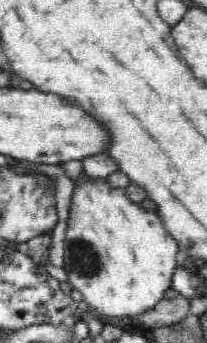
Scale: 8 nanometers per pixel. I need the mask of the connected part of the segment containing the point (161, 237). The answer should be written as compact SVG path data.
M89 179L75 187L71 211L68 213L67 236L65 238L63 269L67 271L67 282L72 289L83 294L83 300L99 314L99 319L138 318L166 297L172 287L172 275L177 269L182 254L173 236L166 231L161 217L139 207L130 200L126 189L113 189L102 179Z

